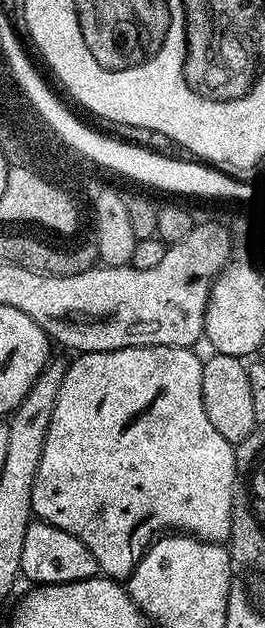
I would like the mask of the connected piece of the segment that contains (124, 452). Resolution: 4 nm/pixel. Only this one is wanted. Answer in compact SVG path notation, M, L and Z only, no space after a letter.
M146 346L145 348L123 348L122 350L110 350L109 352L86 352L75 357L73 364L69 363L64 369L64 381L58 390L58 402L54 402L54 418L50 418L50 428L46 430L46 440L42 446L42 460L38 462L38 474L34 478L34 486L32 487L32 514L37 521L54 526L58 530L66 530L66 534L74 534L74 538L78 538L78 542L82 542L86 546L86 550L90 550L90 554L94 554L94 562L97 569L103 575L112 577L113 580L121 582L127 581L132 575L132 571L138 566L138 562L144 557L145 552L153 544L153 542L161 535L161 533L176 533L196 536L199 540L209 542L227 541L230 534L230 518L232 517L232 498L236 484L236 467L238 461L234 451L234 446L226 438L222 438L222 434L218 434L218 430L214 430L214 426L210 426L210 418L206 418L206 406L202 406L202 370L204 365L201 357L195 356L192 348L171 348L170 346Z

